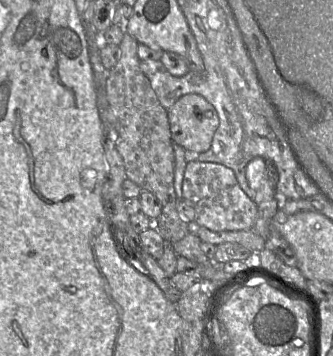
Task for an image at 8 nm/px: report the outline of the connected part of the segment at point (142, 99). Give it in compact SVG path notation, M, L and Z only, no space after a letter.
M125 33L118 45L120 58L108 71L105 82L107 100L116 117L118 132L117 149L123 158L127 179L142 190L153 193L162 203L162 212L153 226L171 245L193 230L193 225L184 221L177 211L177 196L174 188L175 157L168 112L163 108L149 79L140 69L137 54L139 43Z

